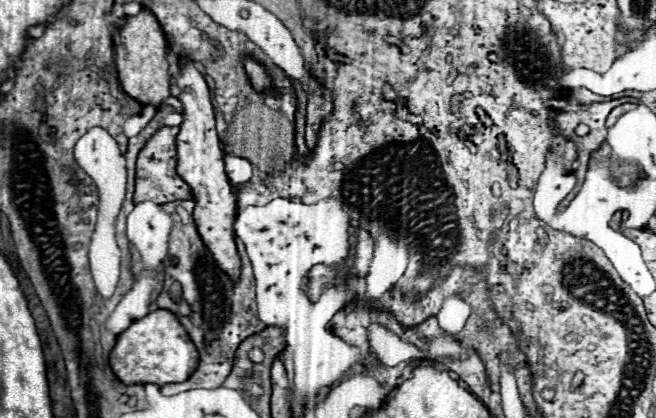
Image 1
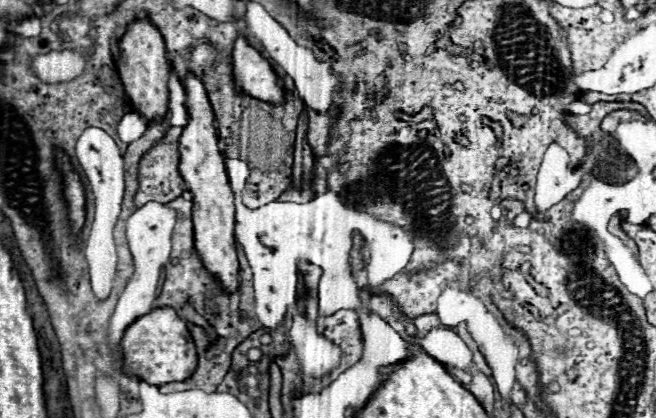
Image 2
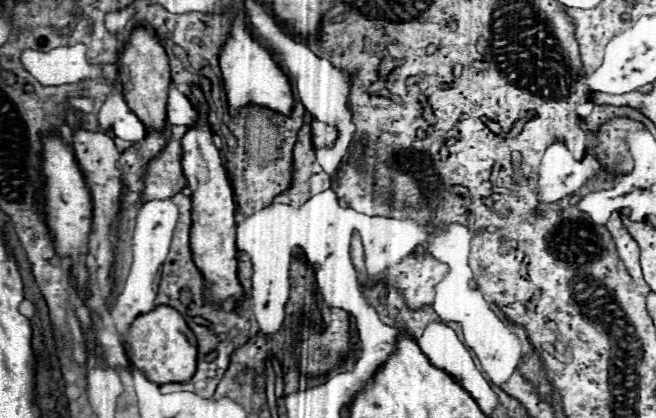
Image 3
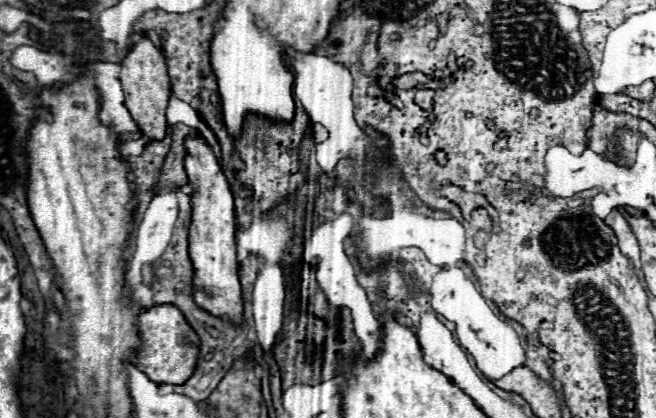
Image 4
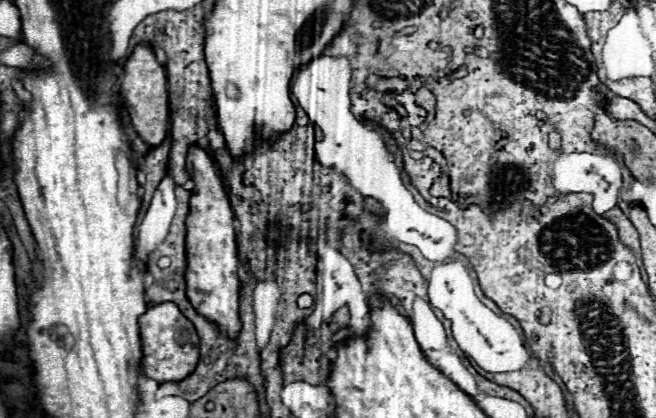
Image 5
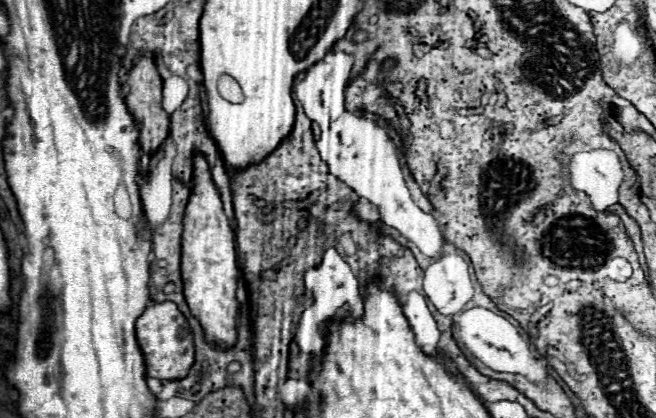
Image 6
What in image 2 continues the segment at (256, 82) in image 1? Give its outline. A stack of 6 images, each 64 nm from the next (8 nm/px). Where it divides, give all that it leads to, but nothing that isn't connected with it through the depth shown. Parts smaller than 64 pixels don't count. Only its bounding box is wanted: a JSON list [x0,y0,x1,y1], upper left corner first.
[232,38,284,102]

